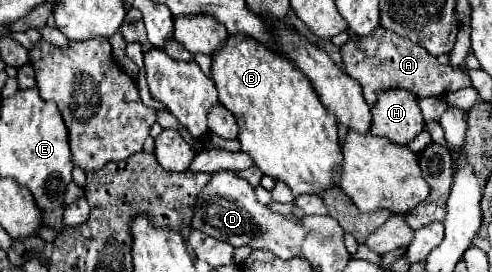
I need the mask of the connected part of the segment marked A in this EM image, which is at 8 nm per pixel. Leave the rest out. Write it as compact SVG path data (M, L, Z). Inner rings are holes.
M384 27L374 29L370 35L350 37L340 47L340 53L342 53L342 61L344 61L344 71L360 83L368 105L376 103L376 95L380 91L392 89L392 87L408 89L416 97L428 97L428 95L438 97L448 91L458 91L458 89L470 87L470 77L464 71L438 63L436 57L430 57L426 53L426 49L422 49L420 45L416 45L412 41L406 41L406 37L398 37L396 33L386 31Z

